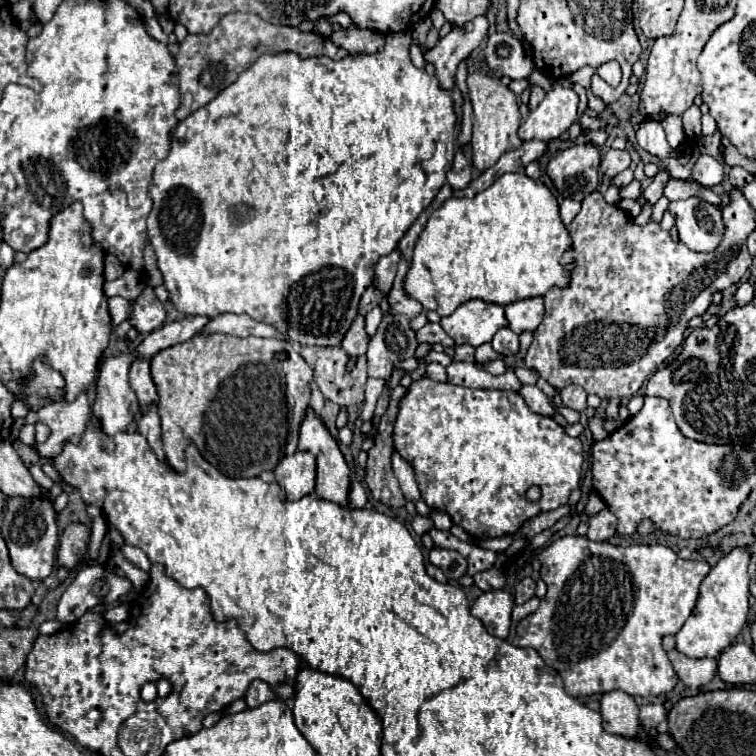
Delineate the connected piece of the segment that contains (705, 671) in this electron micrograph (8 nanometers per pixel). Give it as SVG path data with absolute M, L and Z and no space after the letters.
M671 650L667 652L669 660L675 668L677 678L691 690L703 688L707 682L711 682L715 678L717 672L717 660L713 658L689 658L685 654L681 654L679 650Z

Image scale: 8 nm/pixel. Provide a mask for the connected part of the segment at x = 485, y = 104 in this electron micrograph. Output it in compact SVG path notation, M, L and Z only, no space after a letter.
M475 70L467 74L467 86L469 86L469 102L475 114L473 138L471 138L473 166L483 172L491 168L505 152L521 146L521 138L517 136L517 130L521 126L521 114L517 106L517 96L507 86L503 86L497 76Z

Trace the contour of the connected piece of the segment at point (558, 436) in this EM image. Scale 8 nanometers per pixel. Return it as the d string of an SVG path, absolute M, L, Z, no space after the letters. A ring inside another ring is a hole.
M425 376L413 382L401 398L393 442L401 458L413 466L425 504L431 510L449 512L453 524L479 540L515 534L523 522L539 512L549 512L567 504L571 490L575 490L581 480L581 440L567 436L553 418L531 412L517 392L473 390L449 382L441 384ZM537 484L541 488L541 498L529 502L525 494Z

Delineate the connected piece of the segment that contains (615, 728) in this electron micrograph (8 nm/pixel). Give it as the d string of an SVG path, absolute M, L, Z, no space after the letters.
M613 690L603 694L601 698L601 716L603 716L603 728L611 734L619 734L625 738L633 738L639 732L639 706L635 700L621 692Z

